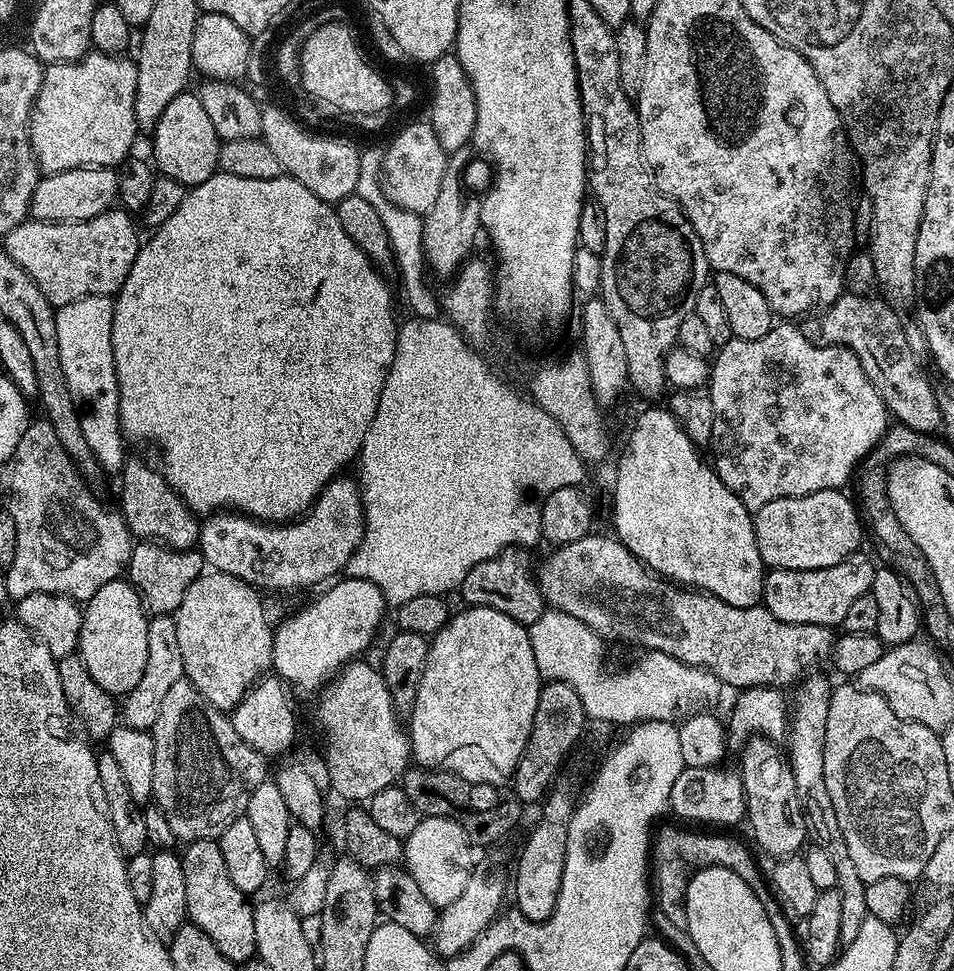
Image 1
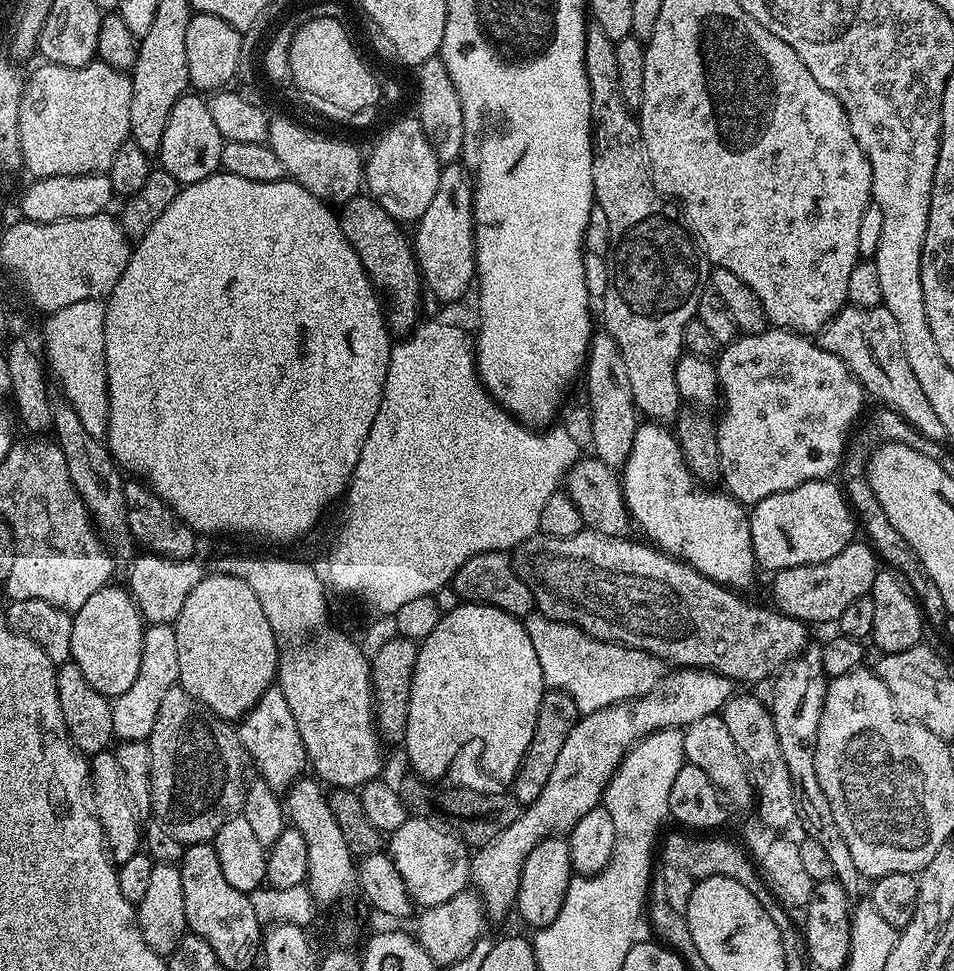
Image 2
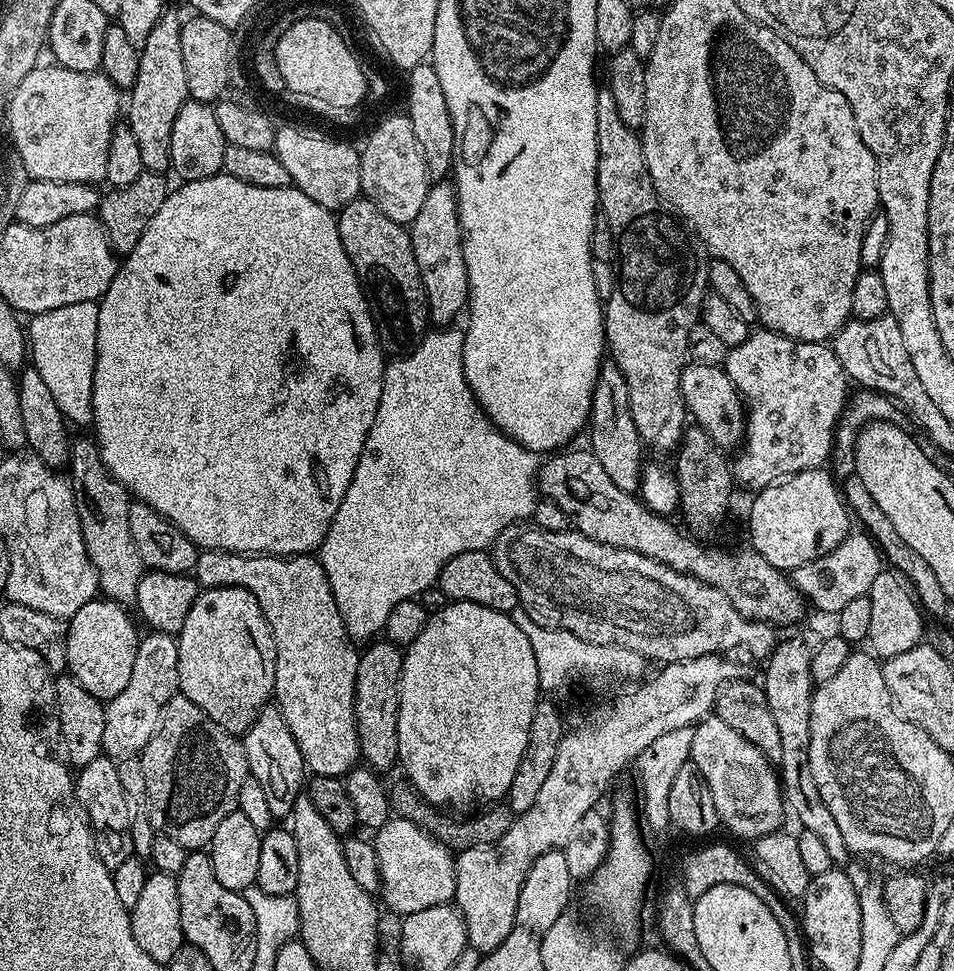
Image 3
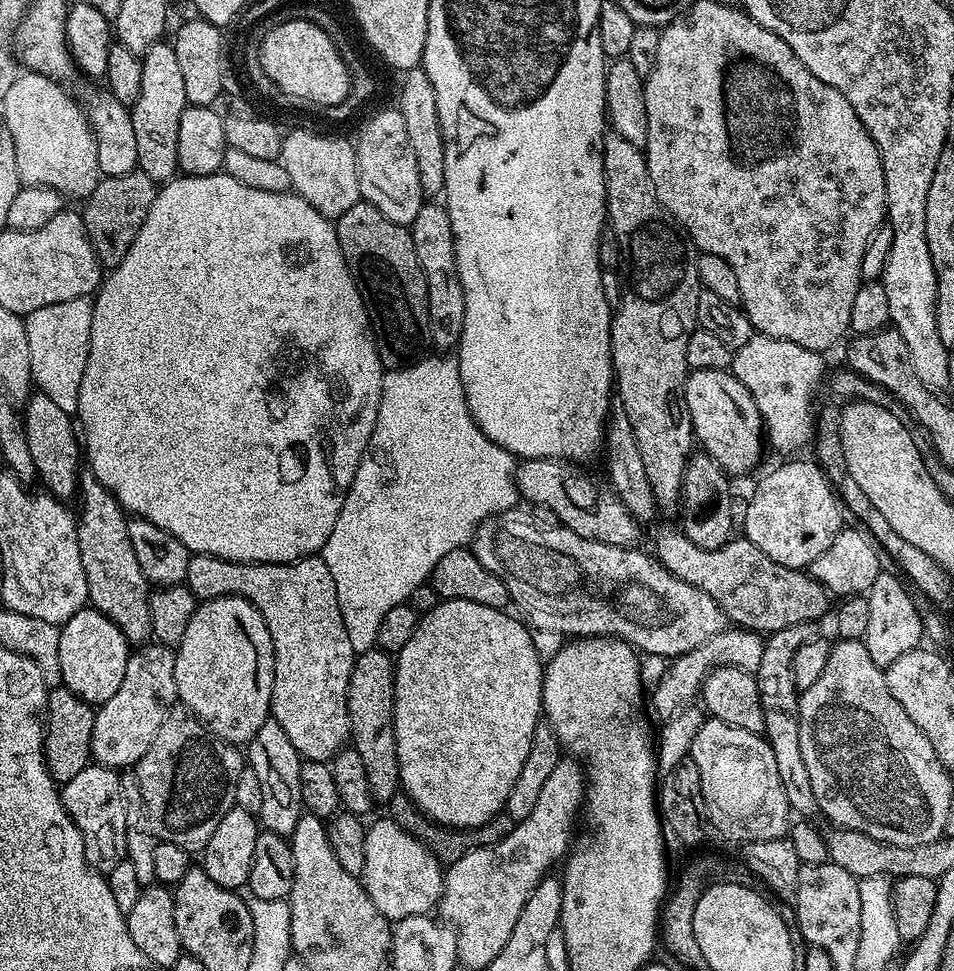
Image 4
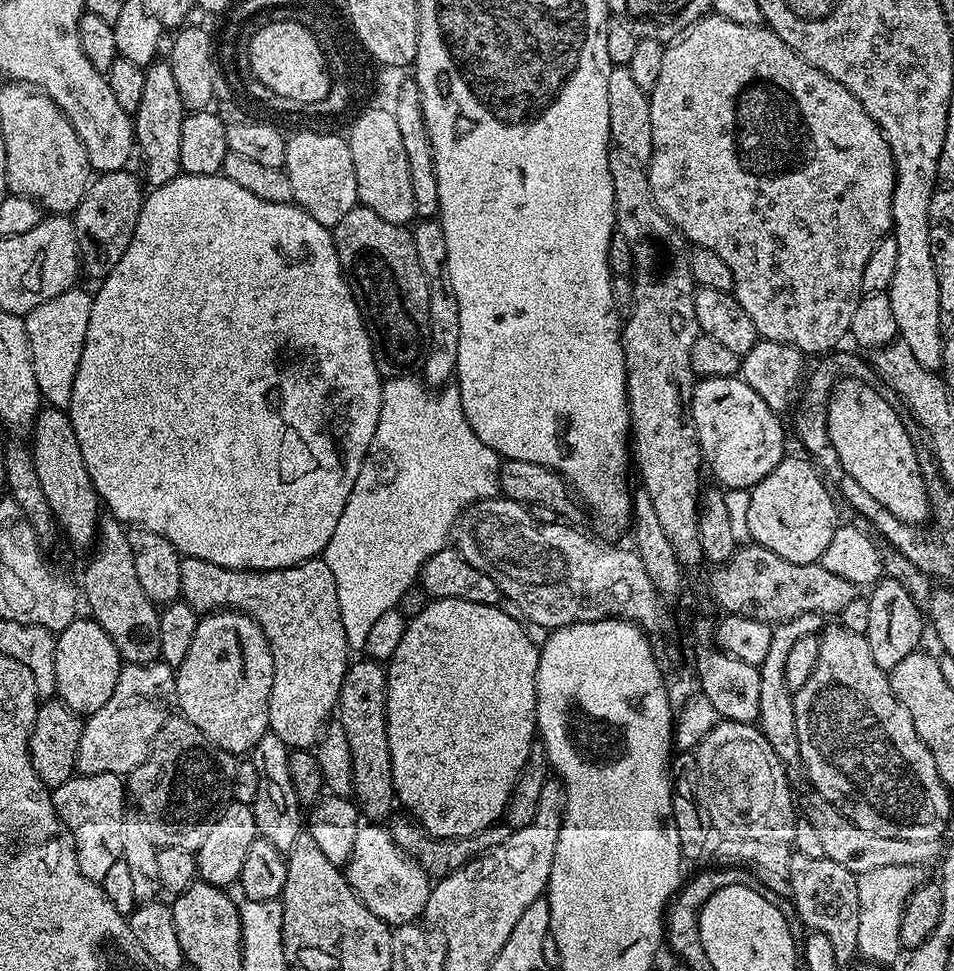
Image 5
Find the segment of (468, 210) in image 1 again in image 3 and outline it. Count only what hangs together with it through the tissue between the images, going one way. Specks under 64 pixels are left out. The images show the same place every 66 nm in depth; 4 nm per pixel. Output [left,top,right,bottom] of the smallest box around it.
[410,180,468,326]

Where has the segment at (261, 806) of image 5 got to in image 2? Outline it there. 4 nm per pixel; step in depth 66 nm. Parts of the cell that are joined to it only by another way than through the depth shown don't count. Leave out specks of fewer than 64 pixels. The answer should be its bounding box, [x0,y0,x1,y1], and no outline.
[238,687,308,794]

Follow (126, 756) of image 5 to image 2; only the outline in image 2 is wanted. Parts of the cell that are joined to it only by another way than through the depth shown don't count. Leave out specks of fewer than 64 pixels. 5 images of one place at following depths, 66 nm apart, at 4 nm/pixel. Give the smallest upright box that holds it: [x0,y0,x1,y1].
[111,624,180,741]

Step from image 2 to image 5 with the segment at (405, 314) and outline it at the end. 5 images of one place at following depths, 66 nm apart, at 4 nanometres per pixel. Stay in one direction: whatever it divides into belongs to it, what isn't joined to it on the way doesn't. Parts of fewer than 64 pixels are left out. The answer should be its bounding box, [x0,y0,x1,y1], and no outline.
[331,206,430,377]

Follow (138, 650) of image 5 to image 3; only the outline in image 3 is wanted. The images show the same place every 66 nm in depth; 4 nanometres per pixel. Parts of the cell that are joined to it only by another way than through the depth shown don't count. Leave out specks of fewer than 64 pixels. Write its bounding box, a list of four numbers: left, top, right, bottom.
[66,439,146,606]

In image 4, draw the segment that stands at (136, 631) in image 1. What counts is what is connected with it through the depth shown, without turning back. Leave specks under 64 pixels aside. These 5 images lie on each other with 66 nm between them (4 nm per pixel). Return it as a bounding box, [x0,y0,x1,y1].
[58,606,130,706]

